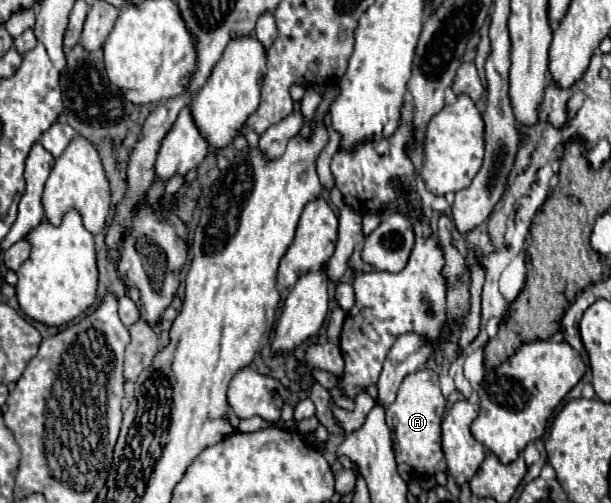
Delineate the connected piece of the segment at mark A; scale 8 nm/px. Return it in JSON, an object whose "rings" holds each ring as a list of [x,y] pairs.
{"rings":[[[418,370],[408,374],[396,394],[396,400],[386,408],[386,422],[390,430],[394,430],[394,444],[396,444],[396,460],[406,462],[418,474],[434,474],[436,466],[442,460],[442,446],[440,446],[440,424],[444,418],[446,400],[440,392],[438,374],[434,370]]]}

